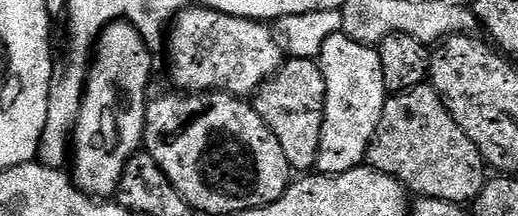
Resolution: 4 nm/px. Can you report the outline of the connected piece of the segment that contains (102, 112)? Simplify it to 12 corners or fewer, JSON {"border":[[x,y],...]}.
{"border":[[103,29],[74,126],[73,179],[119,191],[143,144],[153,52]]}

